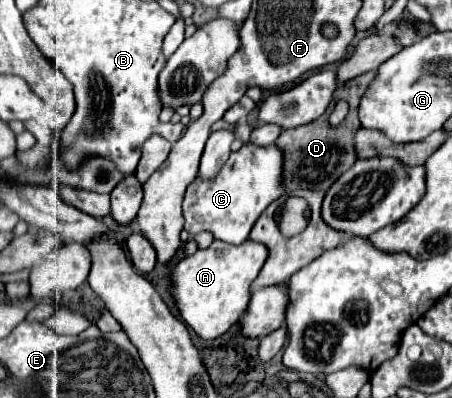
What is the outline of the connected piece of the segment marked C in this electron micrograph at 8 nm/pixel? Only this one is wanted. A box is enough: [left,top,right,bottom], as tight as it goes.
[182,143,282,245]

